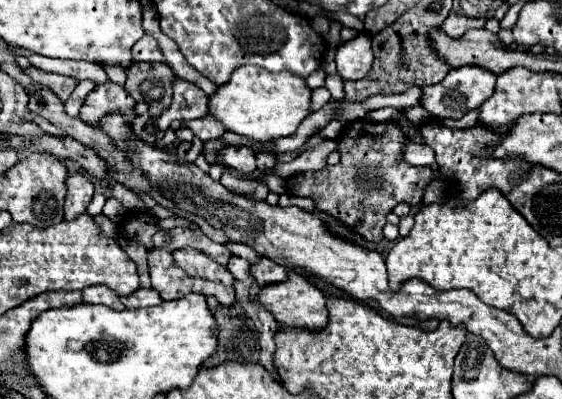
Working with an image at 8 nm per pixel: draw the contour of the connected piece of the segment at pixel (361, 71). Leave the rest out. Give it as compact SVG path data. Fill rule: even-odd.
M359 34L357 38L341 44L335 54L337 72L343 80L361 80L369 74L373 64L371 38L367 34Z

